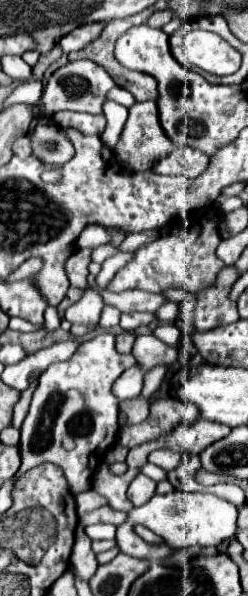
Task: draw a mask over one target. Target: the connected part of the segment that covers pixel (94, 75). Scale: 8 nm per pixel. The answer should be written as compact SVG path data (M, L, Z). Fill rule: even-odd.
M77 59L77 61L69 61L67 65L59 67L47 81L43 95L41 95L41 109L39 105L33 105L33 117L53 117L57 111L81 111L81 113L101 113L101 105L105 103L105 95L107 91L115 85L115 81L109 77L109 73L97 65L95 61L89 59Z

